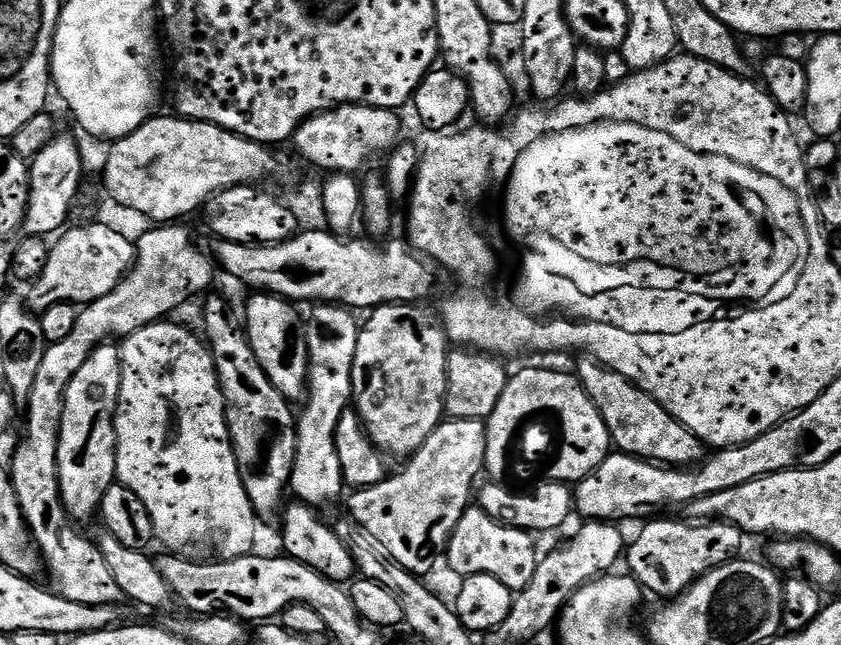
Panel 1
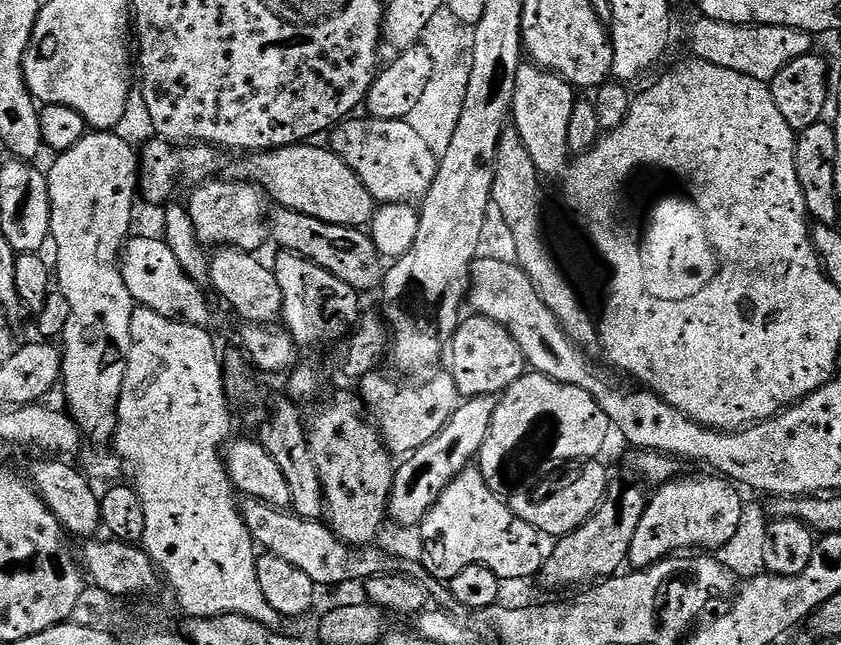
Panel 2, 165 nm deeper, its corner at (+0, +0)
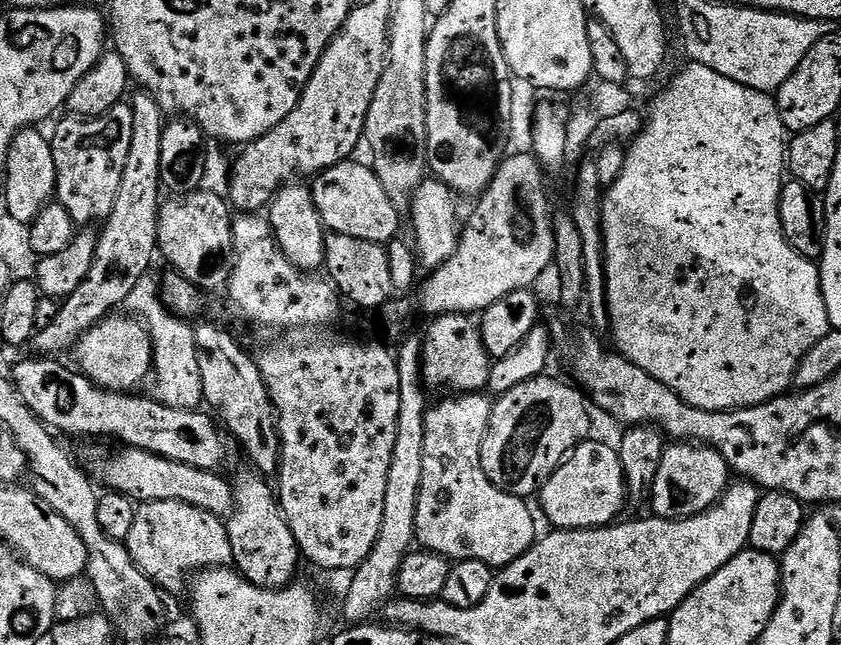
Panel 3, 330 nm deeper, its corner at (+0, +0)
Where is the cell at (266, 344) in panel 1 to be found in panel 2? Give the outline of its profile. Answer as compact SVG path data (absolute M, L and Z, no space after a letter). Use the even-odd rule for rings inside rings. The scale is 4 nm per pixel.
M221 247L217 256L210 260L210 285L238 315L252 326L272 326L282 316L282 289L271 267L250 252L239 252L236 248Z

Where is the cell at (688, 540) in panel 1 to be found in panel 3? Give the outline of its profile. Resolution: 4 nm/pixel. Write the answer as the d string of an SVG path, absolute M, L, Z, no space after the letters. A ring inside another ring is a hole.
M676 442L671 446L665 447L661 456L661 465L654 478L651 495L650 507L656 512L655 515L661 520L688 520L692 516L701 516L704 512L718 504L725 492L730 487L730 469L726 458L718 454L713 448L705 448L704 445L695 442Z

